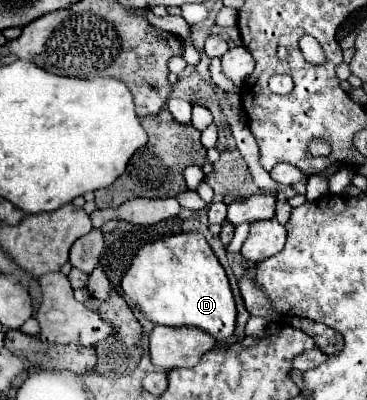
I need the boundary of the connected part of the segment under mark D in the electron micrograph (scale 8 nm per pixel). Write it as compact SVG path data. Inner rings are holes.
M198 231L142 245L120 285L126 299L154 325L196 327L218 341L228 341L234 335L236 303L226 271Z

